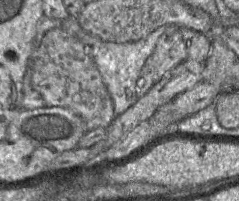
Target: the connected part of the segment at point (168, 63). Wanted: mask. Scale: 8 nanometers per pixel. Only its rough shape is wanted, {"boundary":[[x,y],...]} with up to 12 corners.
{"boundary":[[167,25],[152,53],[156,82],[187,59],[176,25]]}

